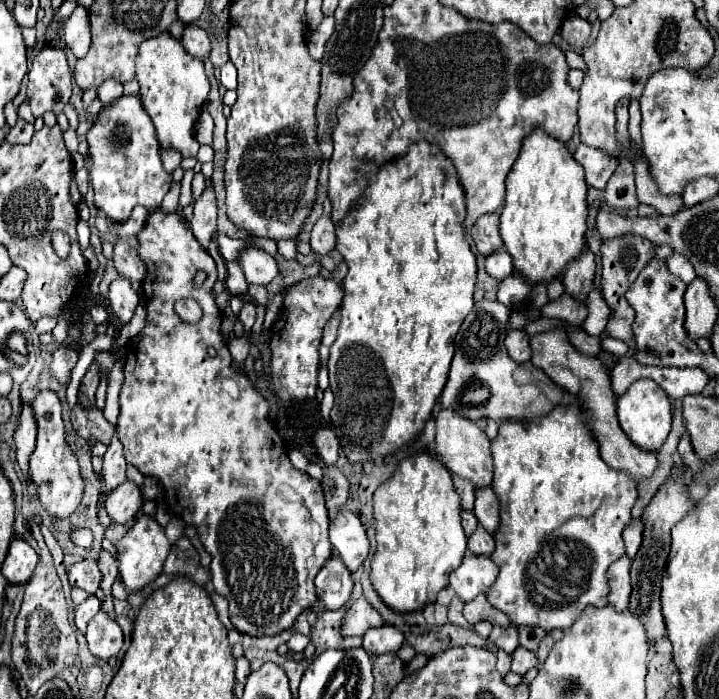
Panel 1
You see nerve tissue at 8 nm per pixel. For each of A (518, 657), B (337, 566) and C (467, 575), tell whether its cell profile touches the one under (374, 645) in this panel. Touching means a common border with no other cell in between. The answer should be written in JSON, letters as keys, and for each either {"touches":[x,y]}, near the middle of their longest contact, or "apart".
{"A":"apart","B":"apart","C":"apart"}

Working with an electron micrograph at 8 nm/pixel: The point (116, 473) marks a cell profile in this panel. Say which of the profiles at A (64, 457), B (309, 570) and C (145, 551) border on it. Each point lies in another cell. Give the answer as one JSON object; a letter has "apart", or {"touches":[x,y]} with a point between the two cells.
{"A":"apart","B":{"touches":[122,445]},"C":"apart"}

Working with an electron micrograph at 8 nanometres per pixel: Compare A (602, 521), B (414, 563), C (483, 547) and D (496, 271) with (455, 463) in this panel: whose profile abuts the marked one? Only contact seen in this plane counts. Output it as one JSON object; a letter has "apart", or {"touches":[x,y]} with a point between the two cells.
{"A":{"touches":[492,463]},"B":{"touches":[443,462]},"C":"apart","D":"apart"}

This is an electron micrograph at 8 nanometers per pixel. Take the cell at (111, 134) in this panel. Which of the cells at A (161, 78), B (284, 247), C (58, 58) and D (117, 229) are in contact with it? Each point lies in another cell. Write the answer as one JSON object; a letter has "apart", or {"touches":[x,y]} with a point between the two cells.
{"A":{"touches":[151,121]},"B":"apart","C":"apart","D":{"touches":[127,217]}}

